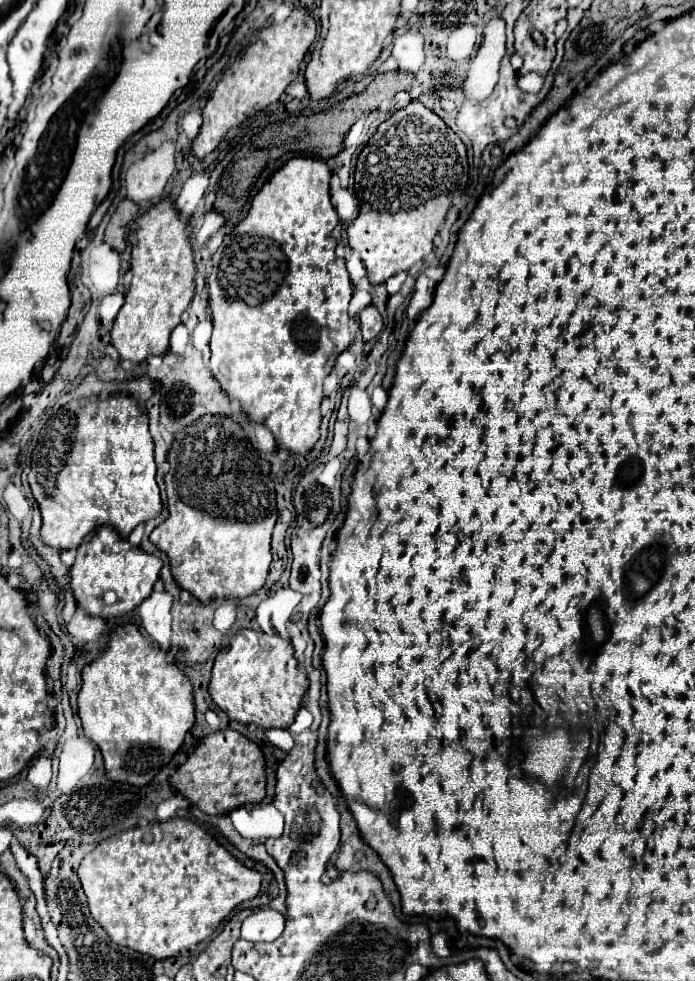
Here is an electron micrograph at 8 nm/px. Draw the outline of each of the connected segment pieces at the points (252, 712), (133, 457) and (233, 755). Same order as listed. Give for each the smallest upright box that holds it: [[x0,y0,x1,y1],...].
[[208,628,310,730],[28,396,162,550],[170,730,266,814]]

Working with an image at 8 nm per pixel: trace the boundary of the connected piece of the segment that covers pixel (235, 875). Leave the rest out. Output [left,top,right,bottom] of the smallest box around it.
[78,818,262,960]

